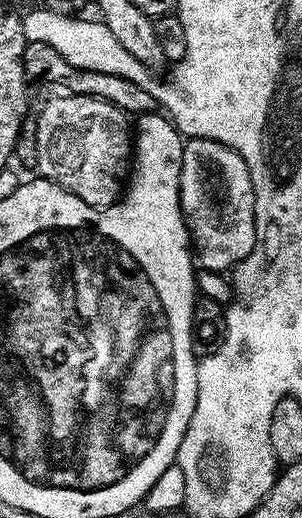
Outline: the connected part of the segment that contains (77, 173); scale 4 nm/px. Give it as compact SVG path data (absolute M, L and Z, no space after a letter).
M88 95L53 96L43 105L39 111L39 124L35 127L35 147L39 150L38 174L81 197L81 201L90 207L102 209L113 206L124 193L132 166L133 127L131 123L127 124L128 112L114 107L109 101Z

